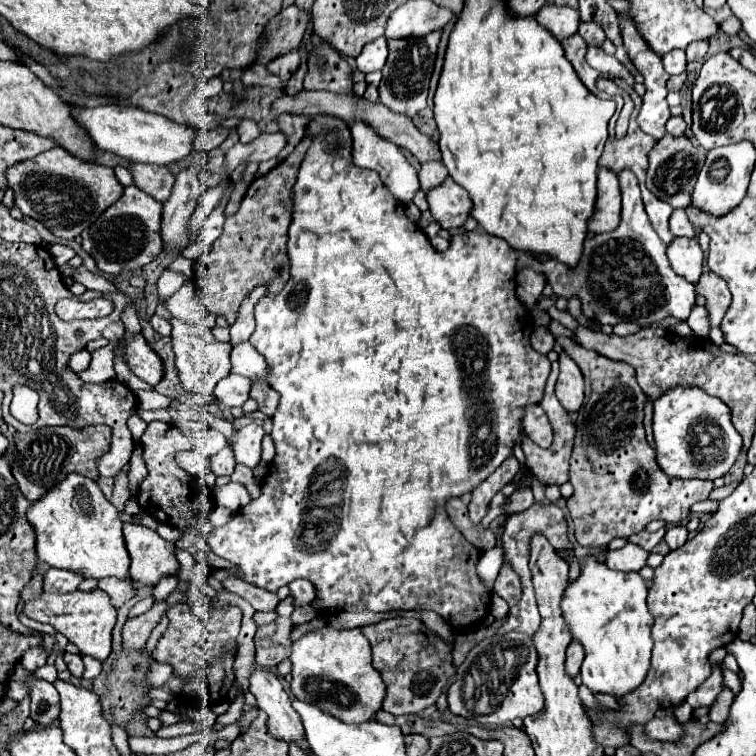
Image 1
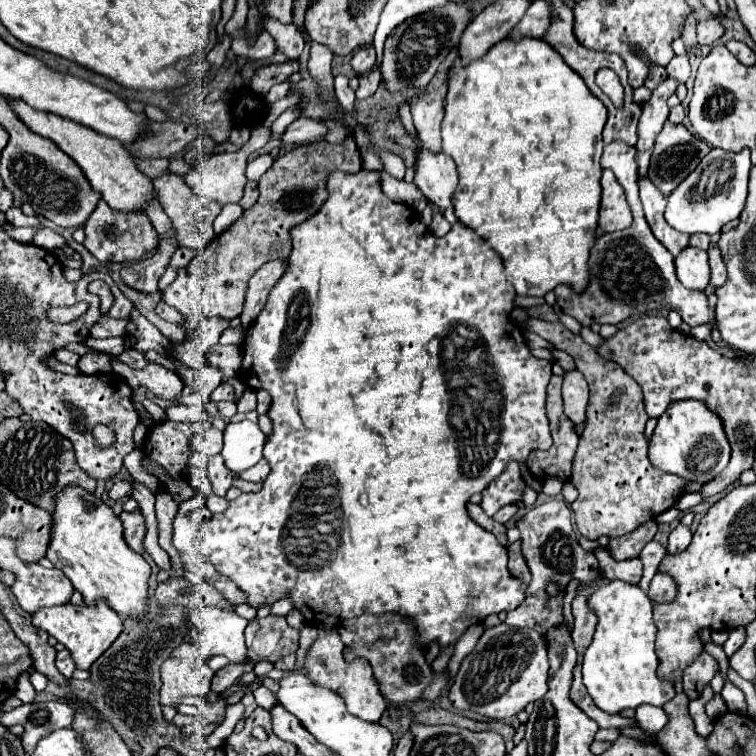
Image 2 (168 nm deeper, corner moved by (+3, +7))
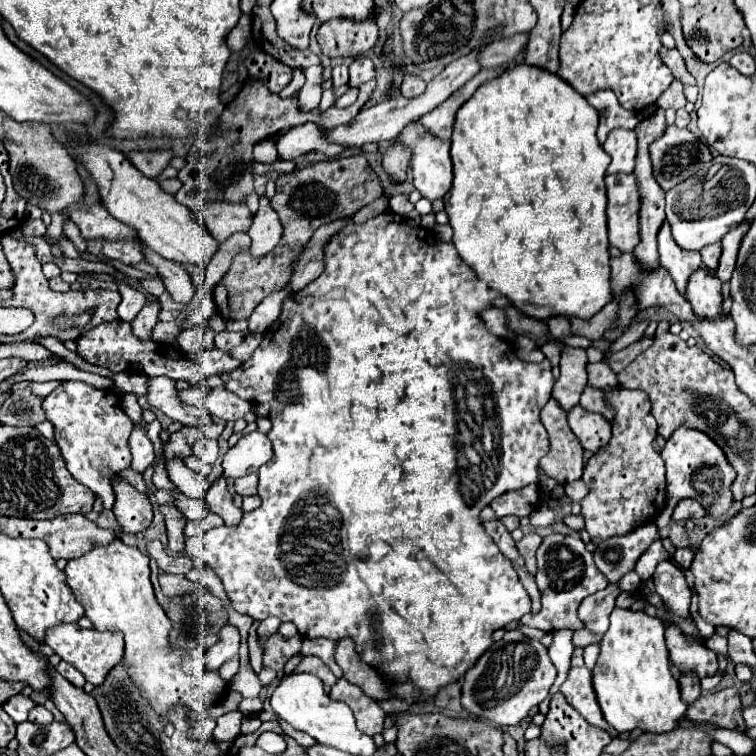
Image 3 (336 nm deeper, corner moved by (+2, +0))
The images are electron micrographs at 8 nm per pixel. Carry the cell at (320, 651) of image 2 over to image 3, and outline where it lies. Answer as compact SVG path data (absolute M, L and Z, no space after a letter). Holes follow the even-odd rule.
M339 679L331 687L329 697L345 701L353 709L359 731L363 731L365 735L381 733L383 721L385 721L385 711L379 707L377 701L365 697L361 687L353 687L353 683L349 683L347 679Z

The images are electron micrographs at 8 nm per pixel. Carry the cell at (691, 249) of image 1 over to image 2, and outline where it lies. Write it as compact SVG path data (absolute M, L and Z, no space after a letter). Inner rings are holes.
M686 248L676 258L676 276L688 290L704 292L710 284L708 254L698 248Z

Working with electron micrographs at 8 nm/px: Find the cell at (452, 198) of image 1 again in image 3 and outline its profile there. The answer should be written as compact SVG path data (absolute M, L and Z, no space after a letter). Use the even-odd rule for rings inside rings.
M407 125L399 139L413 151L411 169L413 183L429 201L443 199L453 183L453 165L449 157L449 141L431 137L419 125Z

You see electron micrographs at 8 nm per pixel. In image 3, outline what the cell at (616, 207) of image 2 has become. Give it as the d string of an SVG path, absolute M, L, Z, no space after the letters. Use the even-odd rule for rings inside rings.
M607 175L609 243L619 251L633 251L639 243L639 193L633 175Z

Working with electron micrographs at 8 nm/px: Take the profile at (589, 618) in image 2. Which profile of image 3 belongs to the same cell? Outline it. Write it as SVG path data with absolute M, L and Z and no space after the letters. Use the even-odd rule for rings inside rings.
M609 583L603 591L597 591L583 599L579 605L579 619L587 631L601 637L609 627L609 615L615 607L615 597L619 595L617 583Z

